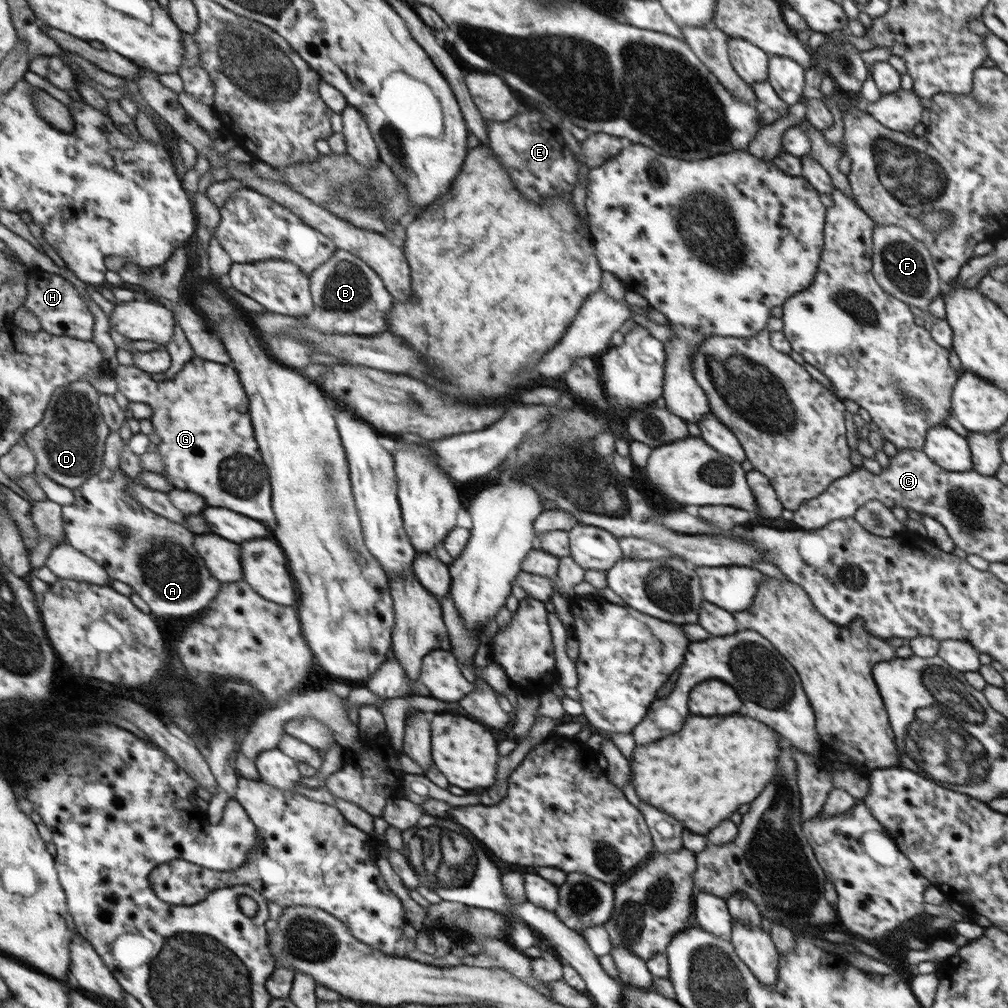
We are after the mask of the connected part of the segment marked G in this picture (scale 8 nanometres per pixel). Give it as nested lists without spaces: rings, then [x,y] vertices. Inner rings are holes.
[[[196,356],[176,378],[156,382],[152,373],[136,364],[120,365],[116,370],[118,389],[132,402],[144,402],[153,410],[151,421],[161,438],[160,454],[166,464],[166,479],[176,489],[196,492],[204,496],[212,506],[222,506],[246,514],[250,518],[278,526],[278,518],[272,506],[273,477],[262,454],[254,426],[250,396],[242,382],[241,373],[233,364],[222,364]]]

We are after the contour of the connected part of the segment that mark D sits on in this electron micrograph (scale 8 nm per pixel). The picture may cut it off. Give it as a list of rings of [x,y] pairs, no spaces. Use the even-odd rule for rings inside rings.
[[[78,380],[78,382],[59,388],[58,392],[53,396],[52,404],[50,404],[42,424],[25,436],[28,446],[34,450],[36,458],[38,458],[38,470],[67,488],[79,488],[94,475],[108,469],[105,456],[112,430],[108,426],[108,422],[106,422],[104,412],[102,412],[100,397],[102,397],[100,391],[88,380]]]

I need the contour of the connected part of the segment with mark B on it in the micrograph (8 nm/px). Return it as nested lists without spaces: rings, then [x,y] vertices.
[[[339,249],[330,262],[314,271],[311,279],[313,280],[313,295],[317,306],[314,312],[300,318],[310,328],[326,333],[358,336],[374,336],[388,330],[388,314],[395,305],[394,298],[386,291],[380,276],[361,258],[354,256],[351,252]]]

